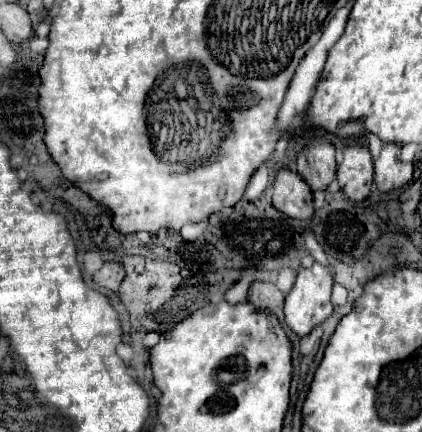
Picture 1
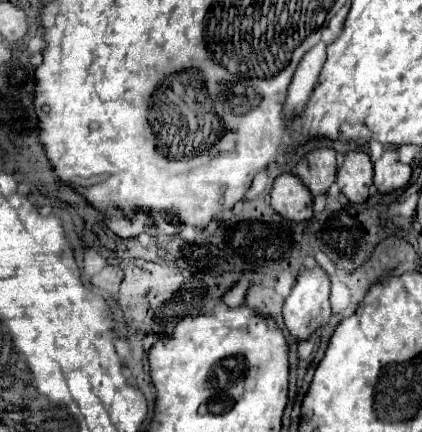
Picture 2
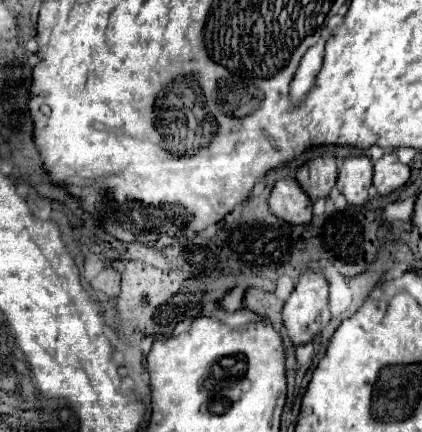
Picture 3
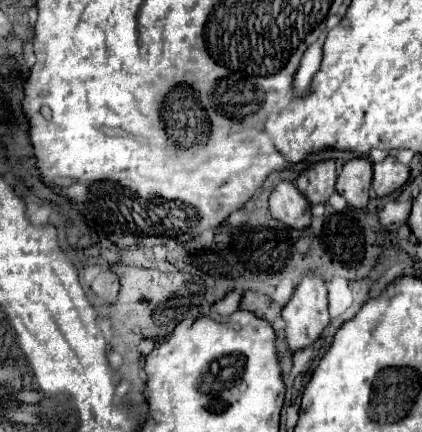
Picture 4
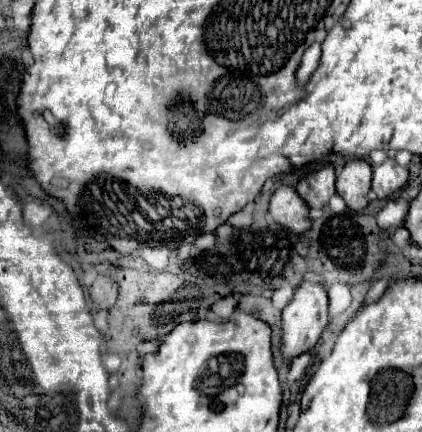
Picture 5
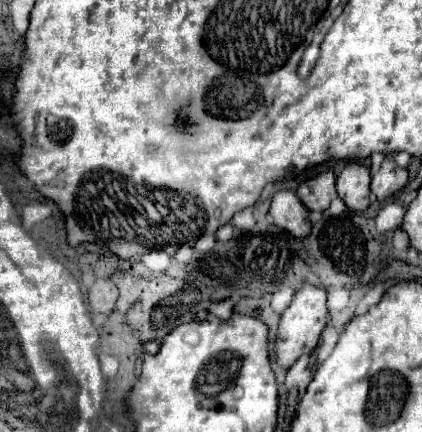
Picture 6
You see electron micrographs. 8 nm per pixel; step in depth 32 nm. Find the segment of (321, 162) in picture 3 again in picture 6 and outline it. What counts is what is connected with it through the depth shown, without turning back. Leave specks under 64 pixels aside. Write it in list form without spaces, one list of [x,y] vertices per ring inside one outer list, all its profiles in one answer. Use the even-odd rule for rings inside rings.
[[[324,170],[316,174],[314,178],[302,182],[296,190],[298,198],[304,202],[308,210],[326,210],[330,206],[330,200],[336,198],[336,176],[332,170]]]

